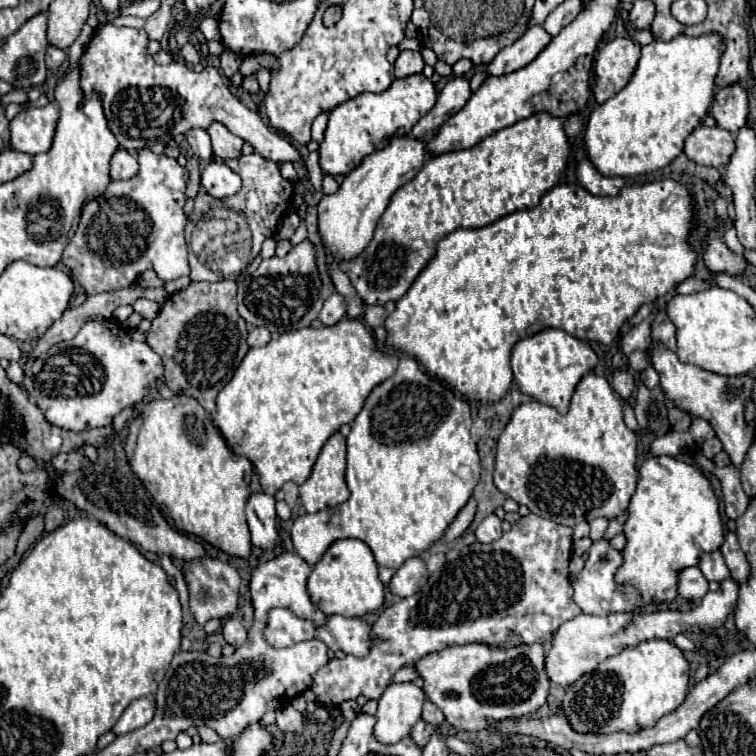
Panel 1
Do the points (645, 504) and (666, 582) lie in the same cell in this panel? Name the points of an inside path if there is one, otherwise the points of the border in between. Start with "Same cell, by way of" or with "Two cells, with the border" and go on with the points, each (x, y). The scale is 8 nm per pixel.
Same cell, by way of (658, 549)

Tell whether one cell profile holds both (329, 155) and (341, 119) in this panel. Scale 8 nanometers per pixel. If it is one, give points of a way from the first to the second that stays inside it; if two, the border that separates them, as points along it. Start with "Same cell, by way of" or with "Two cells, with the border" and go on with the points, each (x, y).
Same cell, by way of (332, 137)

